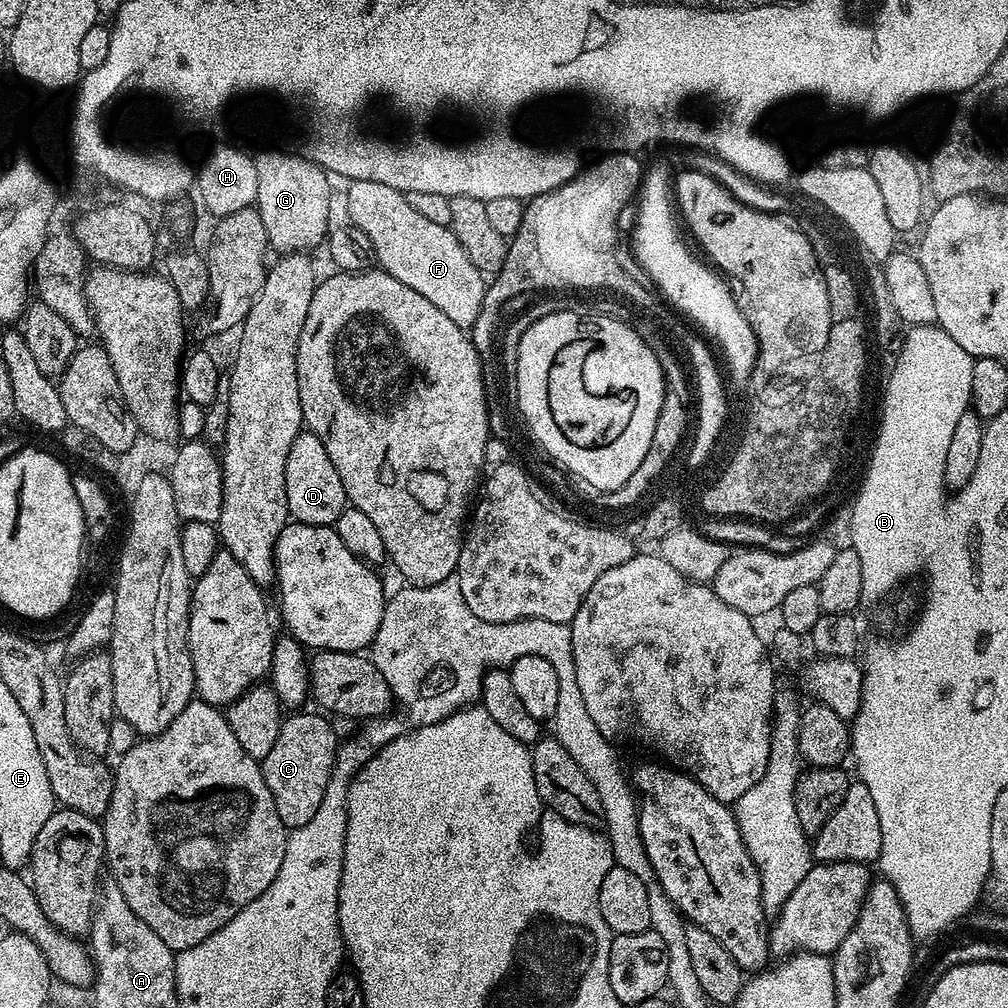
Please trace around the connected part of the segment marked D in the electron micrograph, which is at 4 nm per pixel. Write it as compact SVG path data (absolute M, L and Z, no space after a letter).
M301 430L286 454L286 502L289 517L298 524L335 525L337 518L348 504L342 478L334 470L334 462L326 455L326 446L312 432Z

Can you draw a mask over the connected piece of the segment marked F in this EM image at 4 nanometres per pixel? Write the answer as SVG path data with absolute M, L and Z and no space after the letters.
M353 180L348 187L348 216L351 223L363 230L366 238L374 242L376 263L398 282L410 286L429 302L434 302L454 326L470 330L482 310L485 277L466 258L466 250L454 238L448 226L437 226L410 206L407 195L394 186L382 186L382 182Z

